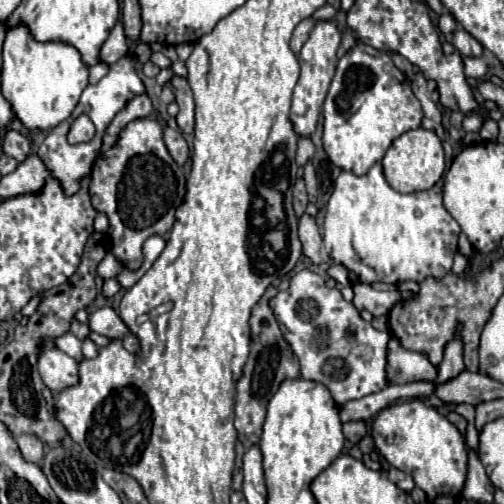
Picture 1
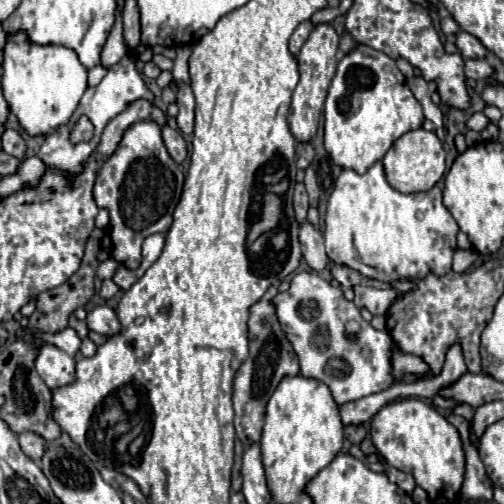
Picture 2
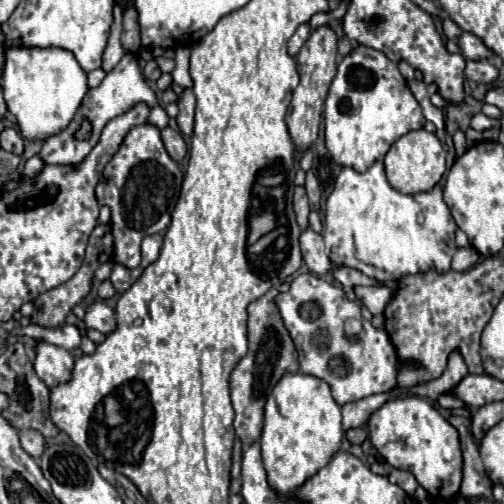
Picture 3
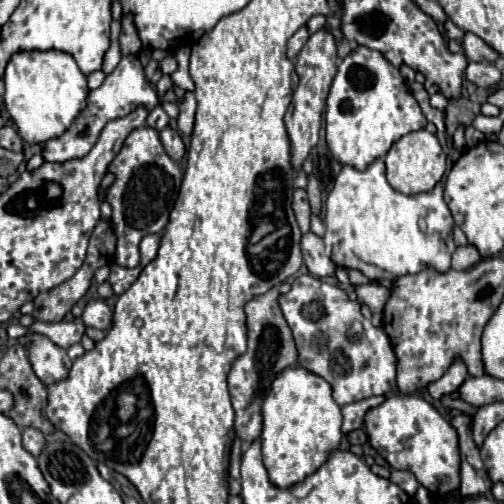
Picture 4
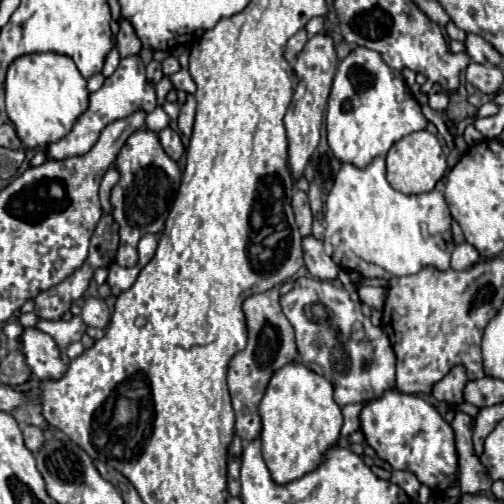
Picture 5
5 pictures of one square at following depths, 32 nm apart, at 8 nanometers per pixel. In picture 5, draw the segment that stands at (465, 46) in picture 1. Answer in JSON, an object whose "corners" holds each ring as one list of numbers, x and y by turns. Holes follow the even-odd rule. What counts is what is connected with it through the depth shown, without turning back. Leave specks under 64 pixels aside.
{"corners":[[466,34,466,40,464,40,464,46,466,46,466,54,474,60,474,62,480,62,480,64,494,64,498,66,502,56,496,52,494,46,490,46,484,38,476,36,476,34]]}

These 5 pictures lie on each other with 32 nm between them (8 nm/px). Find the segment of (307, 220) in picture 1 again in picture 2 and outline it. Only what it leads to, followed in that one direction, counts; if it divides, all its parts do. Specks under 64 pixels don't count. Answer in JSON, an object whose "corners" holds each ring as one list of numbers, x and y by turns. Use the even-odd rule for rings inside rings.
{"corners":[[308,220,300,226,300,244,302,244,304,260,310,264,312,270,322,270,328,264,322,232,314,228]]}

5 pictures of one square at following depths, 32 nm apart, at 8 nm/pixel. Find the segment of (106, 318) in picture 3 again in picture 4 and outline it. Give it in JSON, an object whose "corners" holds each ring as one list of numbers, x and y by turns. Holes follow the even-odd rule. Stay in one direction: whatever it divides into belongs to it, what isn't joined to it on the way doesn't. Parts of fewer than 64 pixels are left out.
{"corners":[[92,300,84,308,82,322,86,326,92,326,92,328,98,328,98,330,106,332,106,330,112,328,112,310,108,308,108,304,104,300]]}

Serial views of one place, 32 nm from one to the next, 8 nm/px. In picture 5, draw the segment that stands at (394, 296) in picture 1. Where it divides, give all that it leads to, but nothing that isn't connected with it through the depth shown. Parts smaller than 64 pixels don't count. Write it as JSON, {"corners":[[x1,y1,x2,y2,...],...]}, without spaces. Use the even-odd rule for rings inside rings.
{"corners":[[358,286,358,296,360,302,368,304,372,310,382,310,384,298,386,298,386,288,382,286]]}

